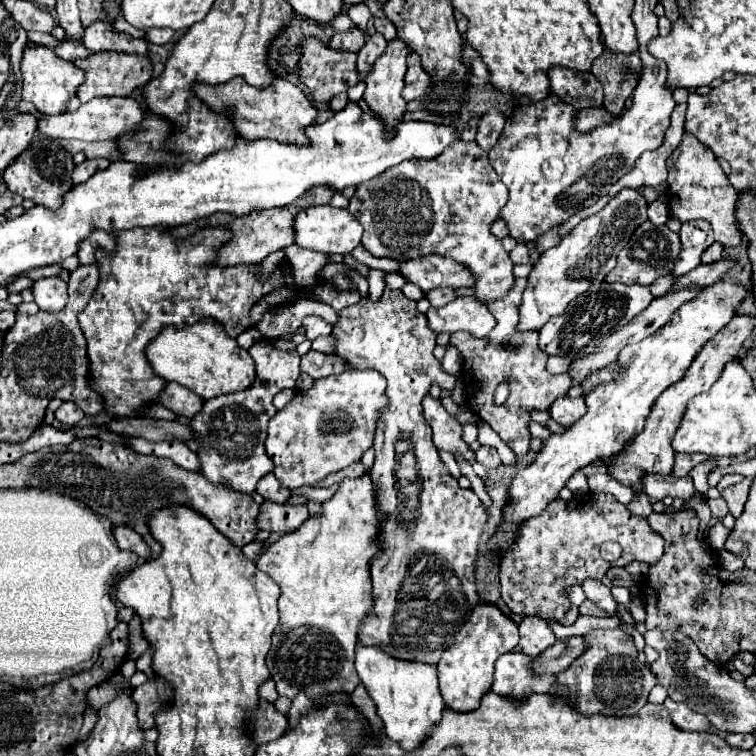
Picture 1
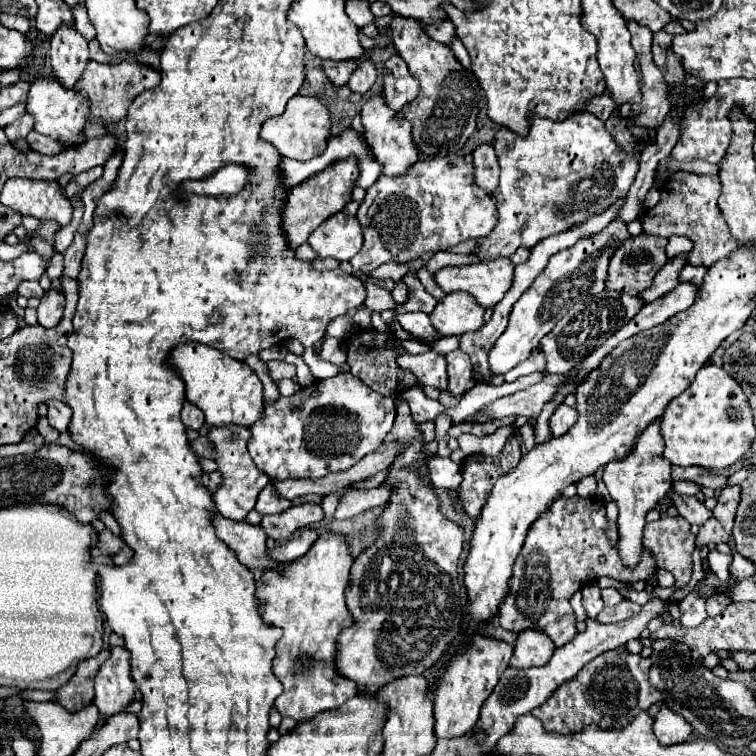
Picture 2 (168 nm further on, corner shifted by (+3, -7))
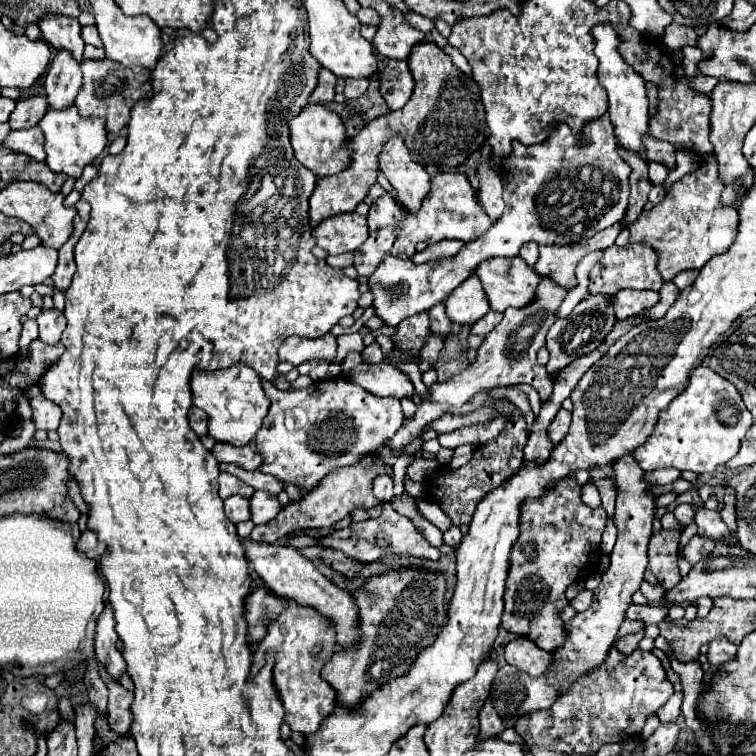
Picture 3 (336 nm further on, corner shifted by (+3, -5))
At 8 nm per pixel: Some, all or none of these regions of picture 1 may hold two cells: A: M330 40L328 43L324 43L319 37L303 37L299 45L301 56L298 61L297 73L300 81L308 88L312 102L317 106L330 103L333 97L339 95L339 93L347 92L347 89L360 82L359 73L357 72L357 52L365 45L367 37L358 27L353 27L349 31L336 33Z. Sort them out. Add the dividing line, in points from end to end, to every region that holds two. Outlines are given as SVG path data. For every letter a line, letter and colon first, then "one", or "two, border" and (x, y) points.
A: two, border (327, 44), (336, 49), (348, 49), (356, 52)

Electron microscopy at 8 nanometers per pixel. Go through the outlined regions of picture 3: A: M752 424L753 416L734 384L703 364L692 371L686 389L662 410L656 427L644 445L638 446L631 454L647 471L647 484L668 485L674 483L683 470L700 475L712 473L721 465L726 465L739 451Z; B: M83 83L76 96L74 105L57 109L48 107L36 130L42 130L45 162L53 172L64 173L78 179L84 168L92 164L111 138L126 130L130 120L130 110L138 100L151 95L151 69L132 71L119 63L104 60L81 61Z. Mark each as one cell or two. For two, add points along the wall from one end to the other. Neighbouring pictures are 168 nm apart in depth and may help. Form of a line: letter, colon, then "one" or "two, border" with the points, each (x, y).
A: two, border (680, 471), (677, 468), (668, 466), (647, 472)
B: two, border (75, 104), (77, 110), (84, 116), (101, 116), (104, 119), (104, 129), (110, 136)

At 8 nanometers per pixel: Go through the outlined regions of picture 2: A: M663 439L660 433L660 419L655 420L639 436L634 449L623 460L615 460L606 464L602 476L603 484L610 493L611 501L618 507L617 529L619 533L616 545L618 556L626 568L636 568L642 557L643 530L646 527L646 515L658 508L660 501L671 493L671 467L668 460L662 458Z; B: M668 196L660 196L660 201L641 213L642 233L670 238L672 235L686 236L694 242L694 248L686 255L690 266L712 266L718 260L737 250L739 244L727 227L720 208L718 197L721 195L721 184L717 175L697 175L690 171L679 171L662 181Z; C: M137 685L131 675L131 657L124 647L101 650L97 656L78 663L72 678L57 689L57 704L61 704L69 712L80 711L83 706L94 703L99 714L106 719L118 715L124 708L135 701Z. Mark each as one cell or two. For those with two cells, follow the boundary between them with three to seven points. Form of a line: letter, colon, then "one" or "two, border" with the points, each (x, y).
A: one
B: one
C: two, border (109, 649), (107, 657), (97, 669), (93, 680), (93, 702)

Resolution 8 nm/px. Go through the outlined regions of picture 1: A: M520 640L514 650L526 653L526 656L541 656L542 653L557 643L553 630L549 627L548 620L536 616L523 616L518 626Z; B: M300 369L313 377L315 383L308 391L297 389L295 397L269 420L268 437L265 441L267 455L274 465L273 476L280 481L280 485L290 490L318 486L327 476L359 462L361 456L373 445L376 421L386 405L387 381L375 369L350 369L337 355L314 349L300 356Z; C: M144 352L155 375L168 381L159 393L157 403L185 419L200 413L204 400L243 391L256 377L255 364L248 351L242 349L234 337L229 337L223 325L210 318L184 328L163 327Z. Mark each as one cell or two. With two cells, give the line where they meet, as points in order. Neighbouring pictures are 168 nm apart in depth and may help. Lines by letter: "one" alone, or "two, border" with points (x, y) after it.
A: one
B: two, border (348, 368), (331, 374), (315, 380)
C: two, border (168, 382), (173, 381), (182, 384), (204, 399)

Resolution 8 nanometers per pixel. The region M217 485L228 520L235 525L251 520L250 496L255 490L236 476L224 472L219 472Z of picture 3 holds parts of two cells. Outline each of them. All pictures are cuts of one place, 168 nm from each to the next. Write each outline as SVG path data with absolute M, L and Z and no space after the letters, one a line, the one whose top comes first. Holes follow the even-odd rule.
M219 472L217 485L219 487L218 495L222 499L226 499L228 496L236 494L250 499L250 496L252 496L255 491L251 489L248 484L245 484L242 480L236 478L236 476L224 472Z
M239 494L230 495L223 499L223 509L228 520L235 525L251 520L250 499L248 497Z

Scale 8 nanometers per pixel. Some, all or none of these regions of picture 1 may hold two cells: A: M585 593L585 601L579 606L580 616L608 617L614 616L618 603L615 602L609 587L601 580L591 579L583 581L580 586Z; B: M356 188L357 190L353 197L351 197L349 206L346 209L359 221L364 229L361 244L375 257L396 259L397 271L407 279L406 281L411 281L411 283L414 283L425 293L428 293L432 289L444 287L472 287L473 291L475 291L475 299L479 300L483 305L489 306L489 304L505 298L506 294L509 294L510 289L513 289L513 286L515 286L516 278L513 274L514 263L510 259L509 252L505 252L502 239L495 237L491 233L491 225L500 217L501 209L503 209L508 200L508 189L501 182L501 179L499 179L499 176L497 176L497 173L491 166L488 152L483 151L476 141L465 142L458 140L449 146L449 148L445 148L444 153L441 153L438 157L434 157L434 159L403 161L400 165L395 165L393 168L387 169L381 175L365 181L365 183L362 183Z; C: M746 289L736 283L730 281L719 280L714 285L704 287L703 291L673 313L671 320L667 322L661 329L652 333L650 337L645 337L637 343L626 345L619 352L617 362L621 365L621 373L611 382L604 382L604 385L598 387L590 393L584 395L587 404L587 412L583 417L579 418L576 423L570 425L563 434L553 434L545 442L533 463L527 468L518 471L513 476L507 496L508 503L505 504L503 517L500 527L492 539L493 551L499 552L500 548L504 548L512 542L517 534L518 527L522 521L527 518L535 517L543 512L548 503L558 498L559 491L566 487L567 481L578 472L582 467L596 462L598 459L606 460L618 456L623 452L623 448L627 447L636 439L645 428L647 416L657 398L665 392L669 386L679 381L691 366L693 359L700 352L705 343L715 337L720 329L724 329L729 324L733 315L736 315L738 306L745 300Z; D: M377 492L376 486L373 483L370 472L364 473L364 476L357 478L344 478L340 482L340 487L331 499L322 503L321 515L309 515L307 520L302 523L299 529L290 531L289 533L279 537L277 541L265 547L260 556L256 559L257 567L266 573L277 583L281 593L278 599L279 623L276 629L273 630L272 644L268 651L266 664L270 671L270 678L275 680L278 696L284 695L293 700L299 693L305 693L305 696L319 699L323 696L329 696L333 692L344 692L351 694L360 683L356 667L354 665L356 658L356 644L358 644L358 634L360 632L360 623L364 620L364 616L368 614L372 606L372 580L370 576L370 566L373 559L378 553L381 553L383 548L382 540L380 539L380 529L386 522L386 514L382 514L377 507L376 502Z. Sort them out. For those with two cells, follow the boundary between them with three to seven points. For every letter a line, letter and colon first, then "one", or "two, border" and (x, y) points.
A: two, border (586, 598), (597, 607), (608, 615)
B: two, border (397, 263), (425, 254), (449, 256), (472, 275), (472, 286)
C: one
D: one

